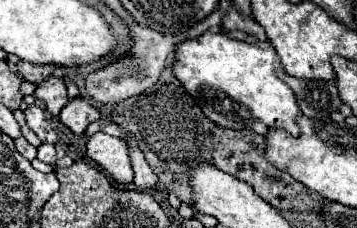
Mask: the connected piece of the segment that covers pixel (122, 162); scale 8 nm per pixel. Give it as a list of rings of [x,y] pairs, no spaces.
[[[96,132],[92,138],[88,138],[86,156],[90,162],[106,170],[118,184],[130,184],[134,180],[134,170],[128,158],[128,150],[120,138]]]

